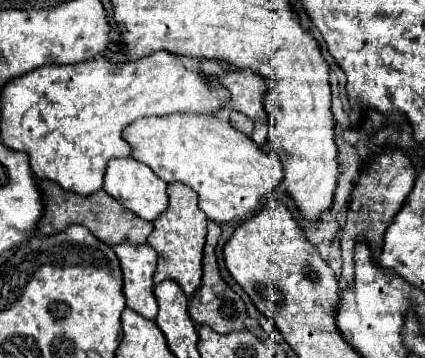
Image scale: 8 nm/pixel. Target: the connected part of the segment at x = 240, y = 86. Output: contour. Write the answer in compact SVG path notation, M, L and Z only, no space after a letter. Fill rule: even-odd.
M250 69L230 71L226 77L218 79L232 93L226 107L240 111L254 121L252 141L262 147L268 139L268 131L272 131L272 123L268 123L268 113L264 111L264 95L268 93L270 81Z

